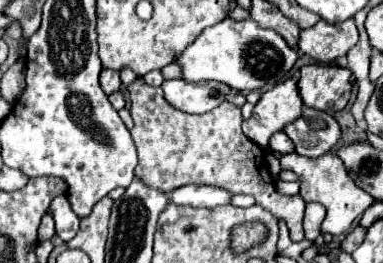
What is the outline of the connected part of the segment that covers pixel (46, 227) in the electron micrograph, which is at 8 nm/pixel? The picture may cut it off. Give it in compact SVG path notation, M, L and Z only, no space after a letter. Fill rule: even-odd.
M49 213L43 215L41 225L39 225L39 239L51 239L55 235L55 225L53 225L53 217Z

